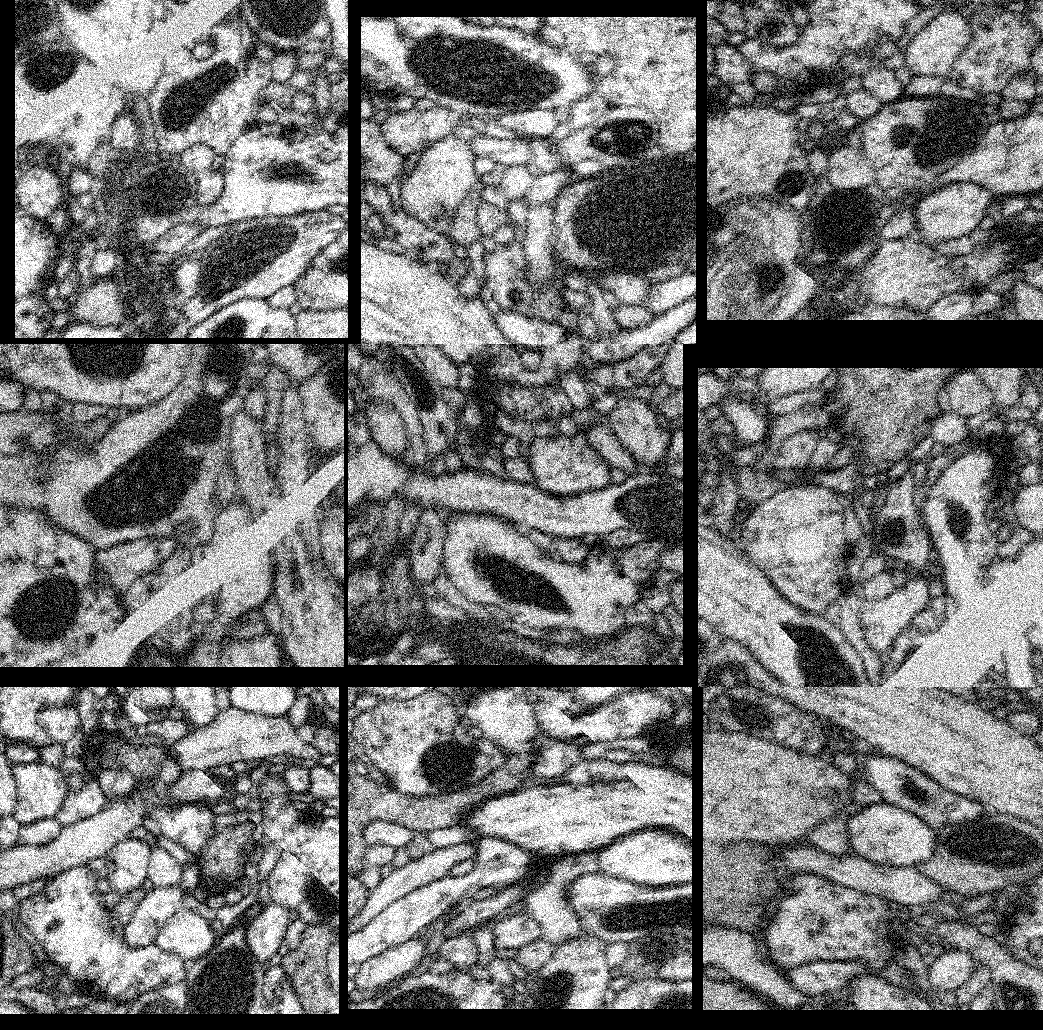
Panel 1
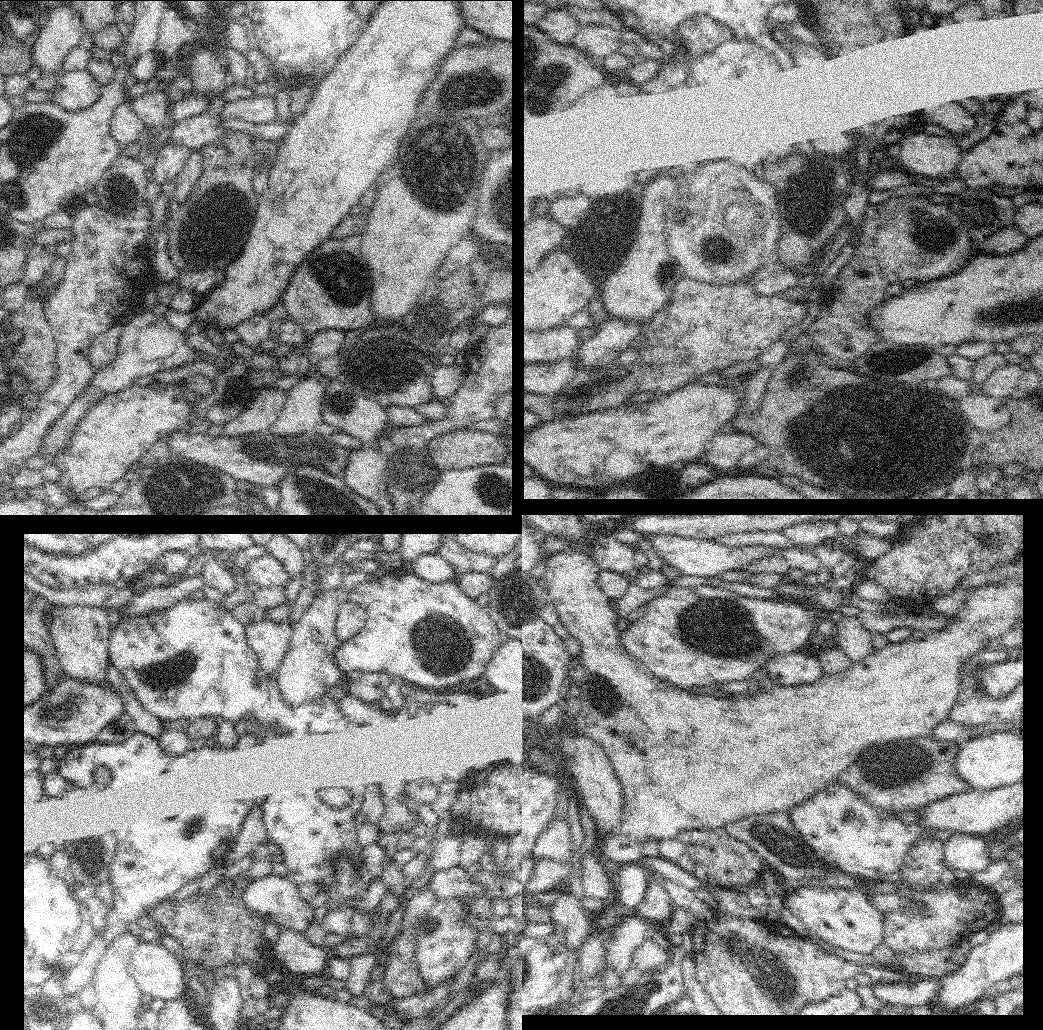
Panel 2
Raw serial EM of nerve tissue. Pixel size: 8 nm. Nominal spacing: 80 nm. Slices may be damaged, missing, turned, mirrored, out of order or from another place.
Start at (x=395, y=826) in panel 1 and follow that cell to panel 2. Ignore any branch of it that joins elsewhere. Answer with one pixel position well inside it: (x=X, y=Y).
(x=725, y=450)

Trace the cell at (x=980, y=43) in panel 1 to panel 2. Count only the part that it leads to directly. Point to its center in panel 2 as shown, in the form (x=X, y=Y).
(x=467, y=563)

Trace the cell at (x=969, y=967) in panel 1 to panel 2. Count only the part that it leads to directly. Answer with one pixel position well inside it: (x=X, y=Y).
(x=967, y=853)

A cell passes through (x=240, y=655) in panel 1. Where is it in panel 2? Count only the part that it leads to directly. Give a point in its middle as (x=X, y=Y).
(x=632, y=881)

